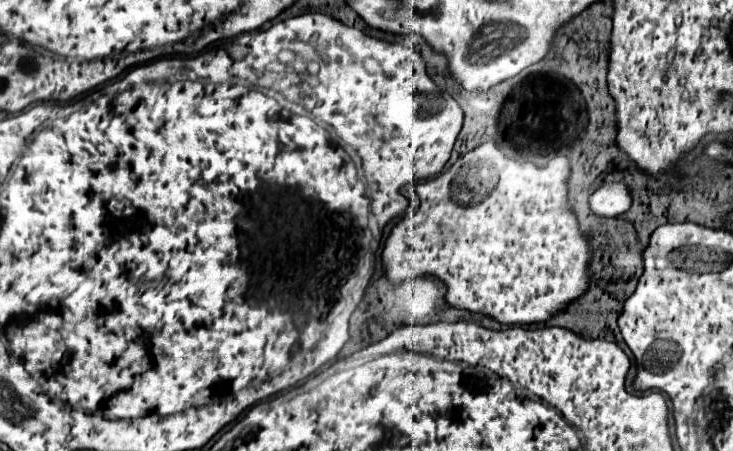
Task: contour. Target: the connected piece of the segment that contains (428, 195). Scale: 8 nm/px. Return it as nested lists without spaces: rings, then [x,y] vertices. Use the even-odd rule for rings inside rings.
[[[486,142],[482,146],[478,146],[476,150],[464,154],[450,170],[446,170],[444,174],[436,176],[430,182],[422,182],[414,188],[420,206],[416,208],[416,212],[412,216],[402,218],[394,226],[394,230],[390,232],[386,244],[384,244],[384,252],[382,252],[382,260],[386,266],[386,274],[392,282],[406,282],[412,280],[416,276],[422,274],[434,274],[440,280],[446,282],[448,286],[448,294],[446,300],[450,302],[450,306],[454,308],[466,308],[472,312],[484,312],[488,316],[494,316],[496,320],[504,322],[504,324],[532,324],[532,322],[546,322],[552,314],[556,314],[558,310],[564,310],[568,306],[570,300],[582,296],[588,288],[588,260],[590,260],[590,248],[588,242],[582,238],[580,230],[578,230],[578,220],[572,214],[572,210],[568,208],[568,198],[566,198],[566,180],[568,180],[570,168],[568,168],[568,160],[564,156],[554,158],[546,168],[538,168],[534,164],[520,164],[514,160],[508,160],[492,142]]]

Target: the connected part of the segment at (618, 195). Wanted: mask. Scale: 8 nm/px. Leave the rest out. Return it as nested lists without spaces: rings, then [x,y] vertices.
[[[614,182],[604,184],[596,192],[592,192],[588,204],[596,216],[620,216],[630,208],[632,200],[628,188],[624,184]]]

